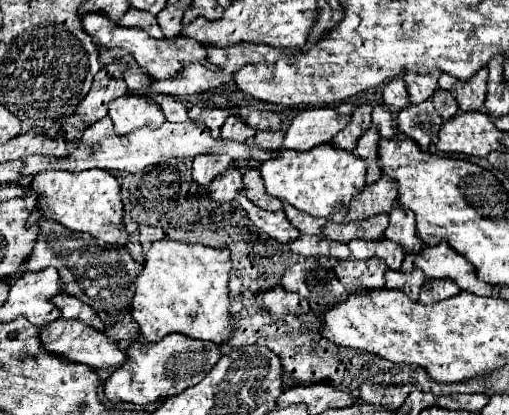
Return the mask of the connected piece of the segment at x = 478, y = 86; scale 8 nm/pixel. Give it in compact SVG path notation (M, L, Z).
M482 68L468 82L458 82L452 76L442 74L438 84L442 90L448 90L456 98L460 110L482 110L482 104L486 100L486 78L488 78L488 70Z

